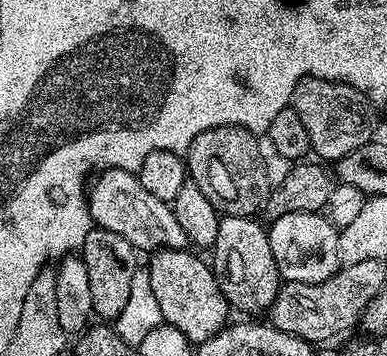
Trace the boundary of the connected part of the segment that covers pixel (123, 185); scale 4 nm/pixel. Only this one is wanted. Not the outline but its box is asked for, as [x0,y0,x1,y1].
[86,169,188,251]

